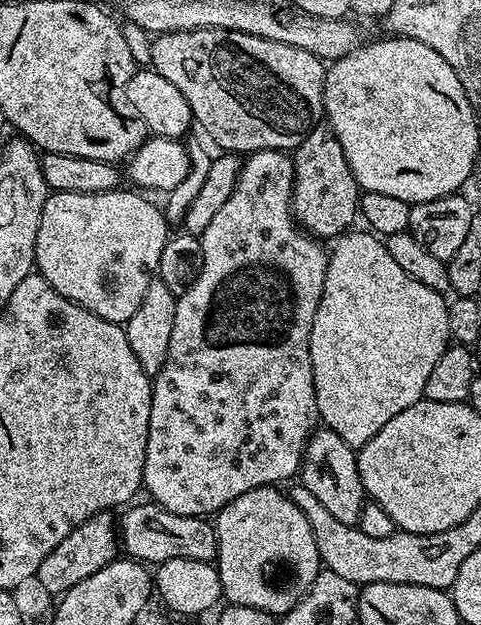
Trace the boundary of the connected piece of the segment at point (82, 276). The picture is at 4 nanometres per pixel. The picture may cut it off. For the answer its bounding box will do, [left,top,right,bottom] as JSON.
[35,190,169,325]

